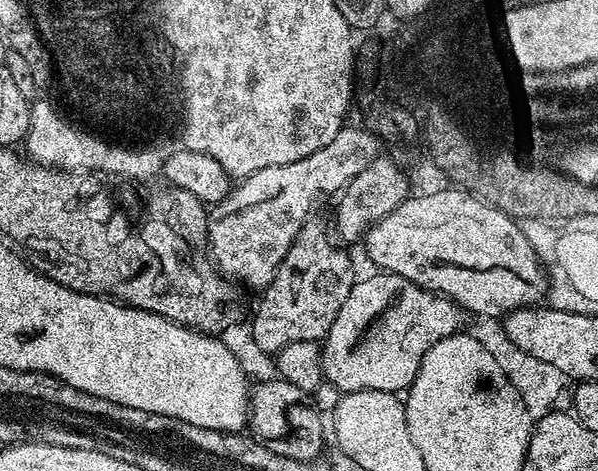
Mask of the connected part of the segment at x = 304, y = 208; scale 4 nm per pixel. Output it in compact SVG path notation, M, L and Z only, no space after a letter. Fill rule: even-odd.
M352 124L341 128L331 143L324 145L303 160L291 164L279 164L260 169L242 179L221 201L214 203L209 210L208 236L210 255L219 271L226 277L251 288L263 290L269 286L278 270L279 264L286 258L295 236L301 231L304 222L314 213L313 208L322 200L323 195L340 193L350 181L382 155L382 139L363 126L355 128Z

